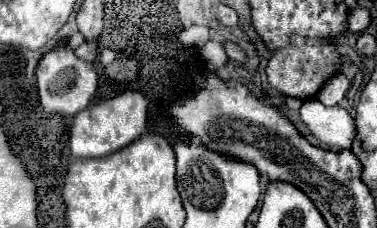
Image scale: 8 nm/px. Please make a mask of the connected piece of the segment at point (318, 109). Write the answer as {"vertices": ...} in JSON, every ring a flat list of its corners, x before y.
{"vertices":[[308,99,300,107,300,117,322,143,332,149,350,149,356,125,346,109,324,107,318,99]]}

